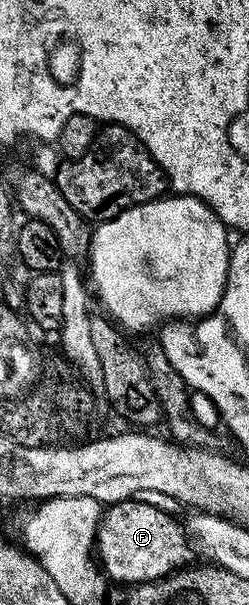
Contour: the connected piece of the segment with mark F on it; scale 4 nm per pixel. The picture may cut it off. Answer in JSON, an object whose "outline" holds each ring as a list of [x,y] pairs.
{"outline":[[[138,497],[125,499],[103,510],[98,523],[96,559],[107,580],[114,582],[115,579],[125,585],[151,583],[173,571],[183,570],[196,555],[185,526],[177,523],[168,512],[142,501]]]}

